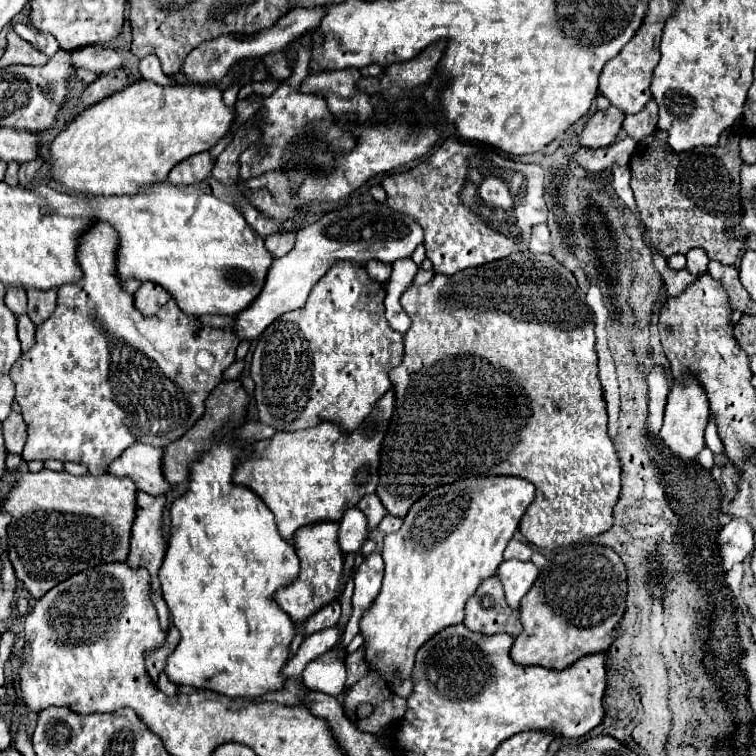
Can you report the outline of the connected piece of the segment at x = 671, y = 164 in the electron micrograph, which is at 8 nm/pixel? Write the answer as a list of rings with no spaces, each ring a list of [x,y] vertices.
[[[657,129],[637,145],[629,167],[635,205],[645,227],[643,239],[649,249],[659,251],[663,257],[671,257],[675,253],[687,253],[691,247],[701,247],[709,259],[721,261],[723,265],[735,265],[739,253],[747,247],[747,237],[737,237],[731,233],[743,215],[739,197],[739,137],[733,131],[725,131],[715,147],[699,147],[687,153],[675,153],[667,143],[667,135]]]

